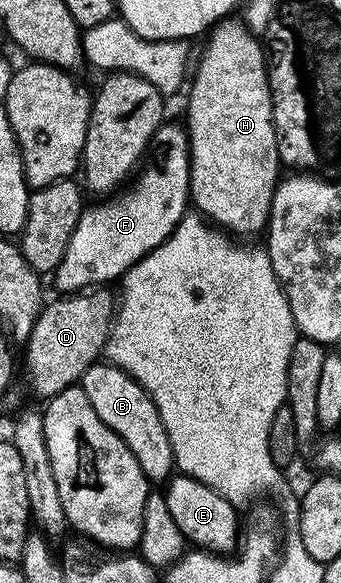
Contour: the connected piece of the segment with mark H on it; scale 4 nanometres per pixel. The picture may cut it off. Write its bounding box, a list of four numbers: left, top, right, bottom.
[188,17,283,237]

